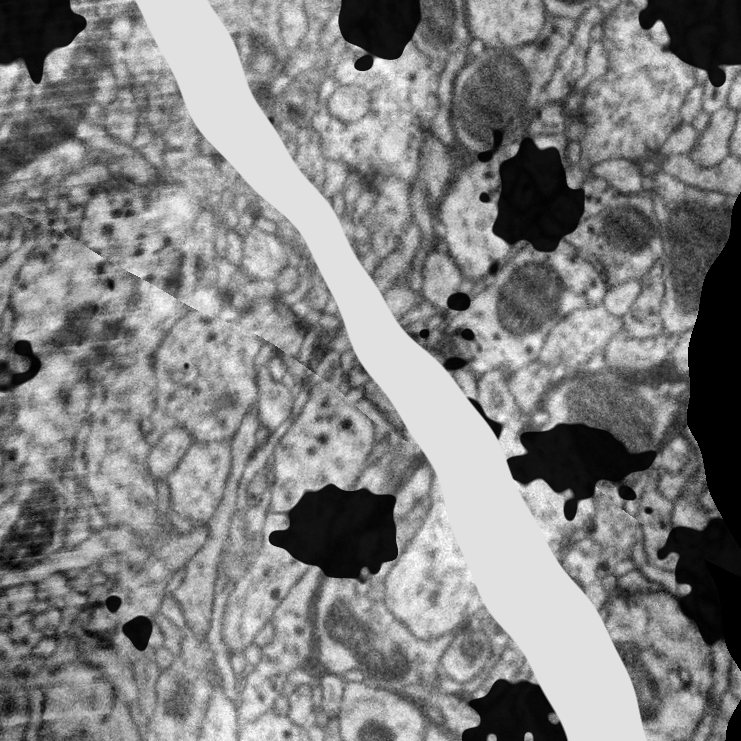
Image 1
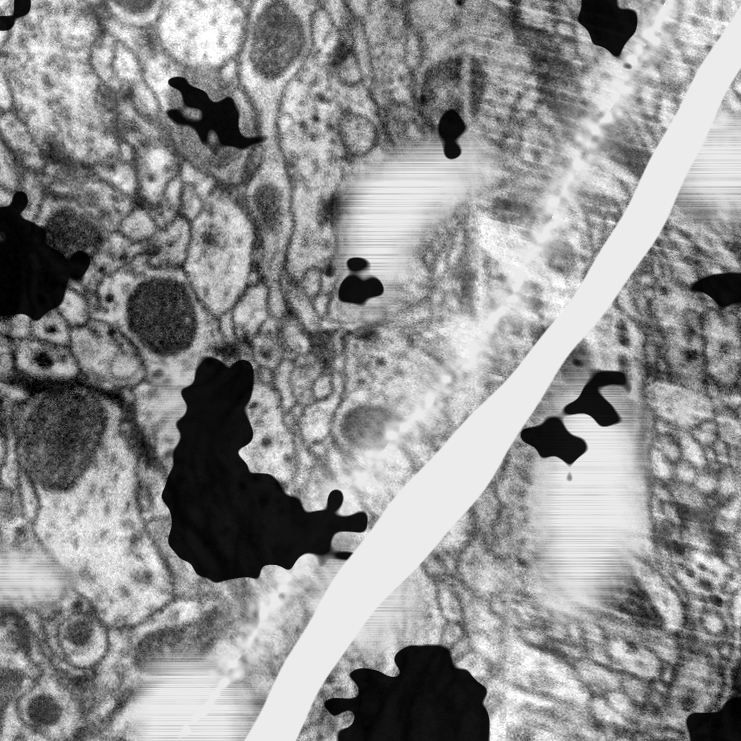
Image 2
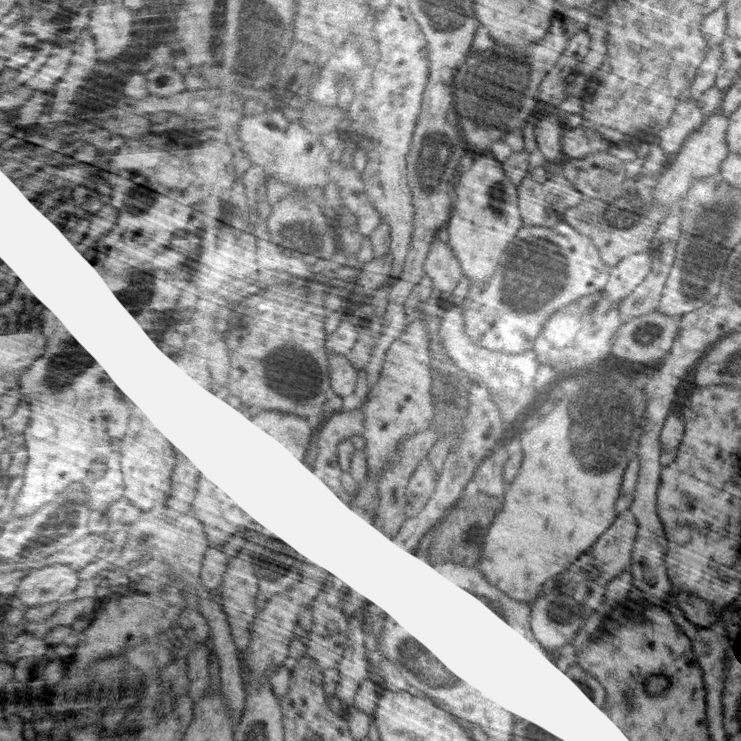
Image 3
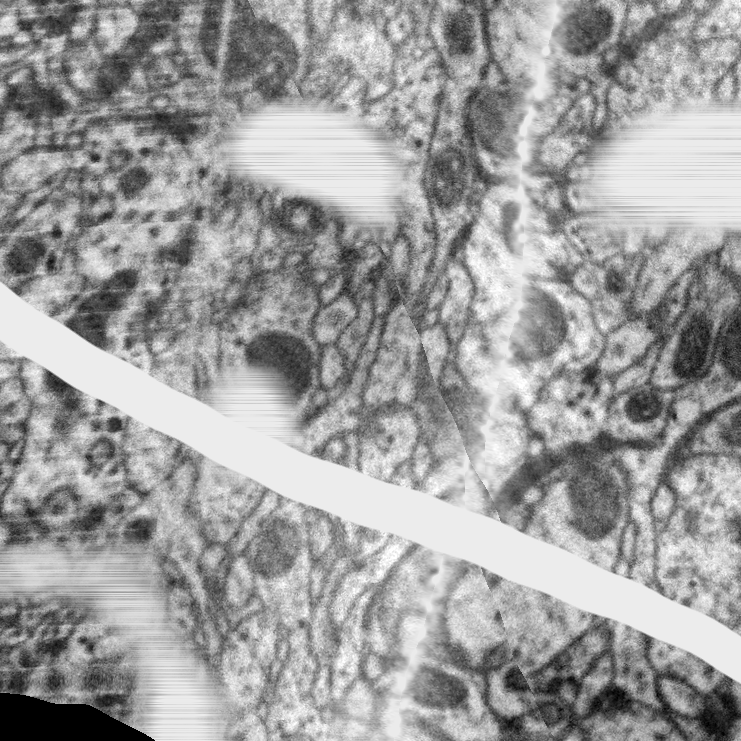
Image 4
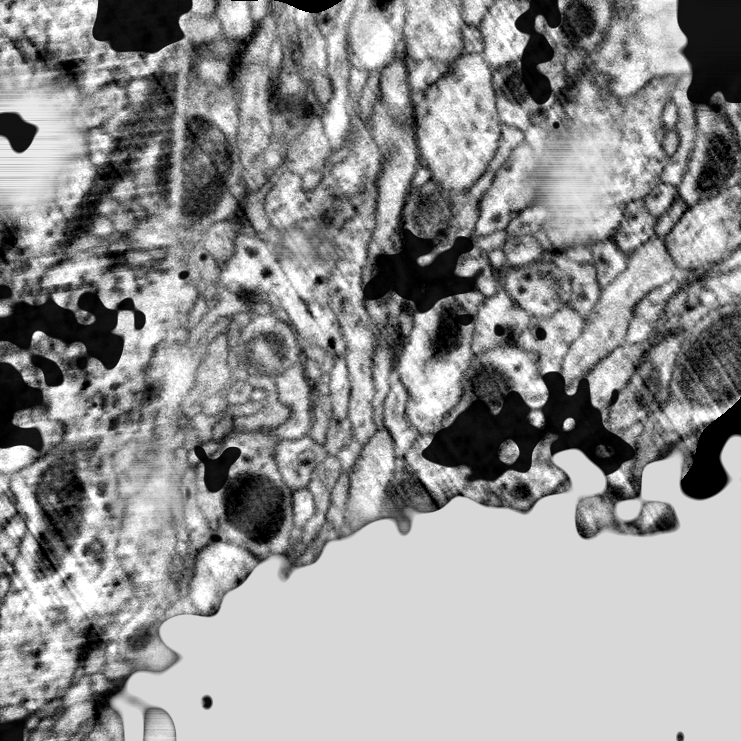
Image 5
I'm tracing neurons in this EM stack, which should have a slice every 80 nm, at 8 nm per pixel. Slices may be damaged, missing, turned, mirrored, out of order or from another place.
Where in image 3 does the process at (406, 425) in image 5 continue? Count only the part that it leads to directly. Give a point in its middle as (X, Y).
(451, 288)

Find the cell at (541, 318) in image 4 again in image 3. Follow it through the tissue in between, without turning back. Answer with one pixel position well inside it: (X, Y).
(545, 267)

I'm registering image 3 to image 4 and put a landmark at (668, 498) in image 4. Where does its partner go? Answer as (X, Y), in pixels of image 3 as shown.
(676, 430)

